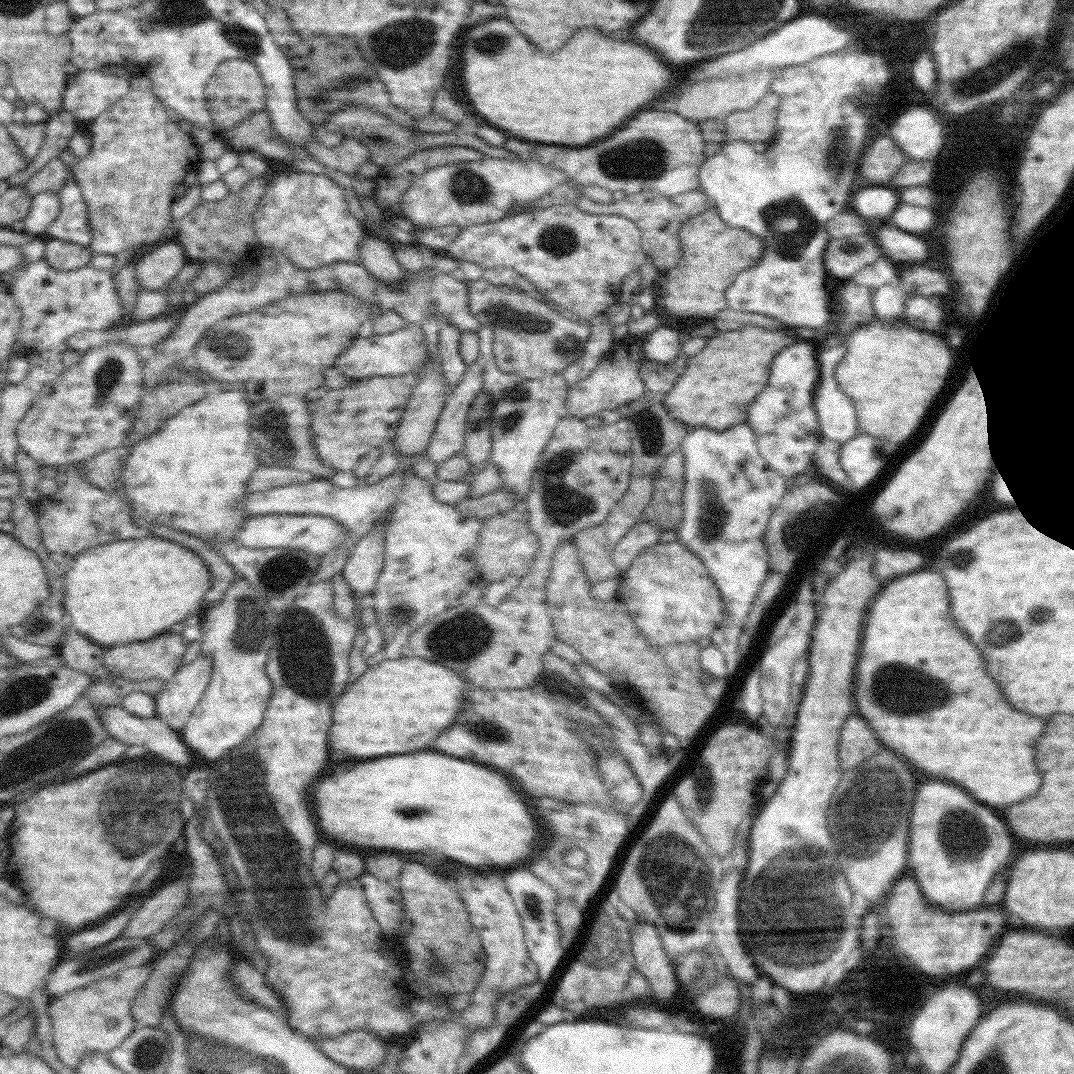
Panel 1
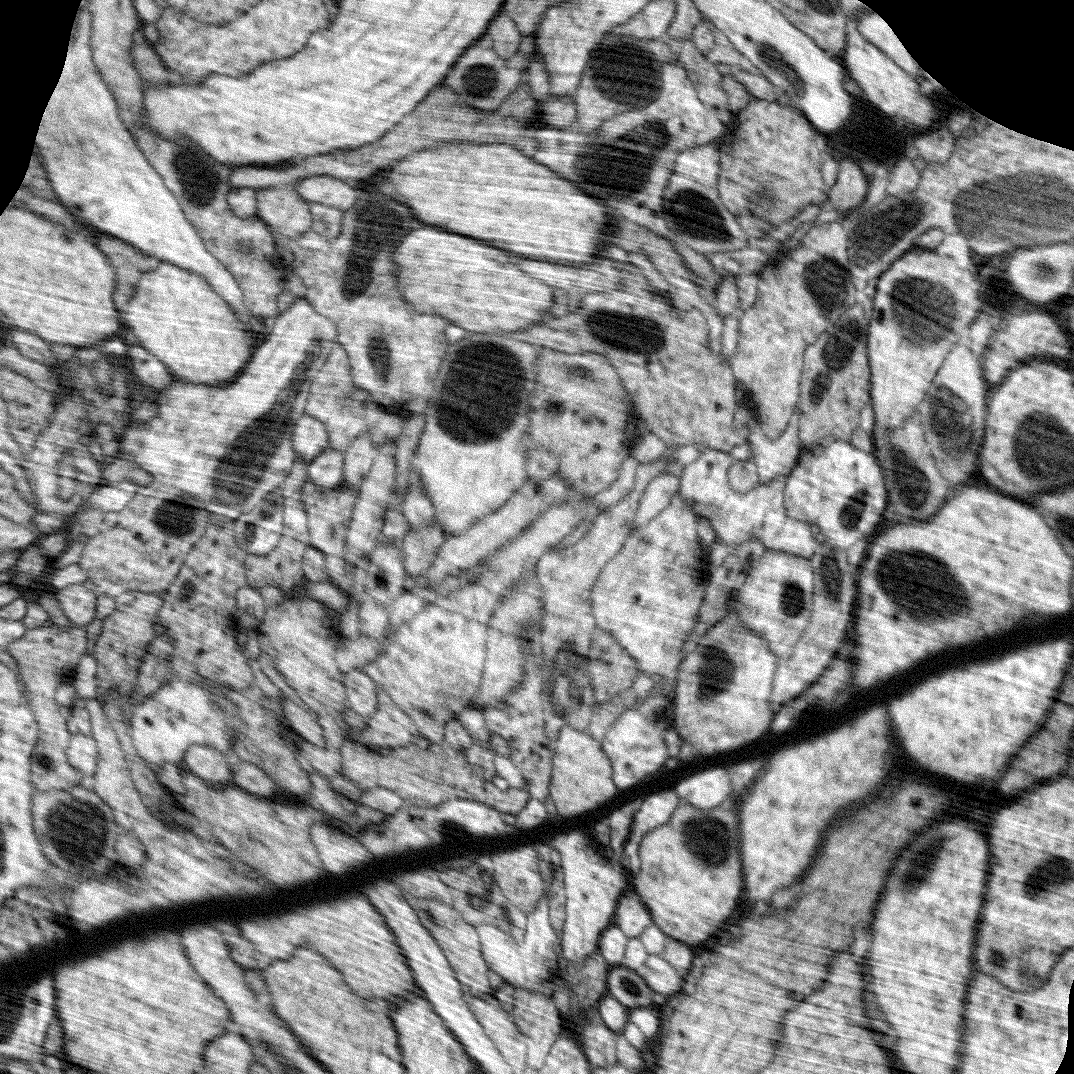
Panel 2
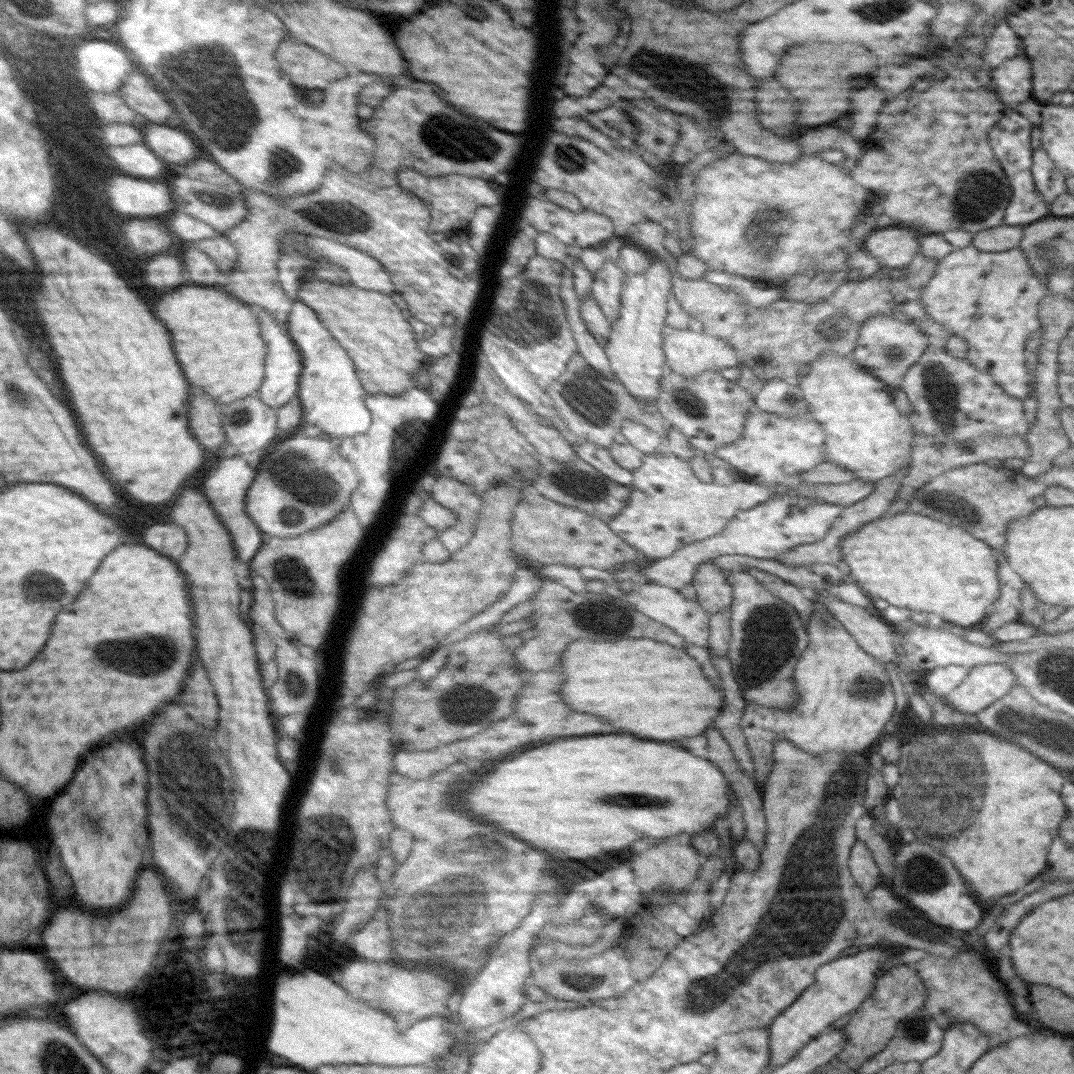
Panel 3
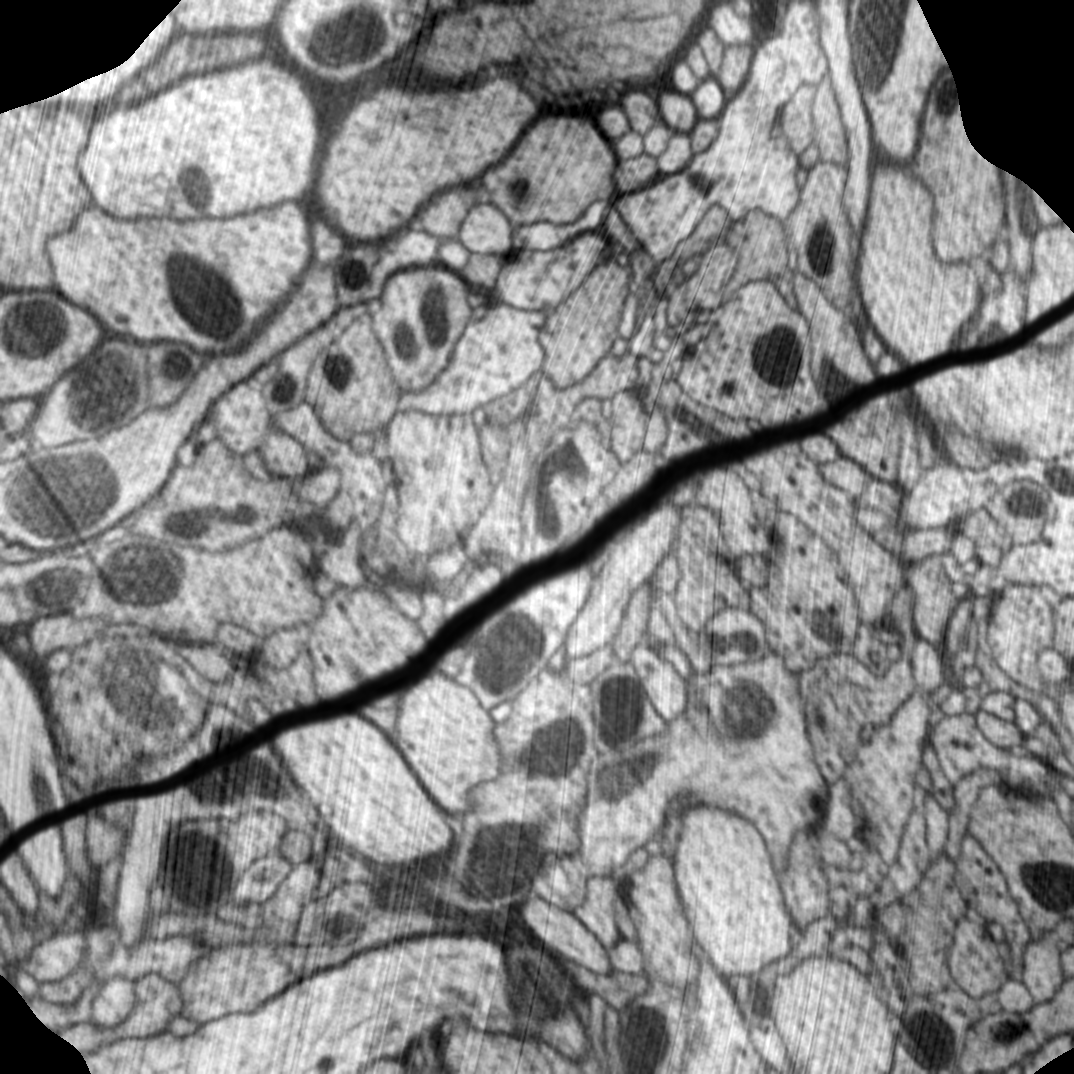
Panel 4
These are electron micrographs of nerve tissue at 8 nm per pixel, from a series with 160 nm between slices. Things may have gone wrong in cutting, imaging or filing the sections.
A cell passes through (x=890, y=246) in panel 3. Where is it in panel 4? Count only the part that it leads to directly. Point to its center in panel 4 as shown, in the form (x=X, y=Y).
(x=926, y=669)

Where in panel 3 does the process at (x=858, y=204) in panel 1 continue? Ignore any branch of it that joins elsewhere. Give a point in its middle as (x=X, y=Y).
(x=171, y=144)

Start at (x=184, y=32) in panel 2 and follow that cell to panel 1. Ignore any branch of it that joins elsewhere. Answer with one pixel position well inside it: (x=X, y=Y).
(x=78, y=845)

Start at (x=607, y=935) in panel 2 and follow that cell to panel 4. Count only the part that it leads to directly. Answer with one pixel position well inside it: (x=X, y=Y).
(x=676, y=157)

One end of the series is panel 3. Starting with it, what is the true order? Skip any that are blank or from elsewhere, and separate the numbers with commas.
3, 1, 4, 2

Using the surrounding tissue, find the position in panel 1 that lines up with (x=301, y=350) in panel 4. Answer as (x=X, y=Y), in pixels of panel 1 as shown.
(x=798, y=636)

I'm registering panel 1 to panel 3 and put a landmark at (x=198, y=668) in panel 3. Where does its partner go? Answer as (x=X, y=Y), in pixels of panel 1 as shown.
(x=864, y=695)

